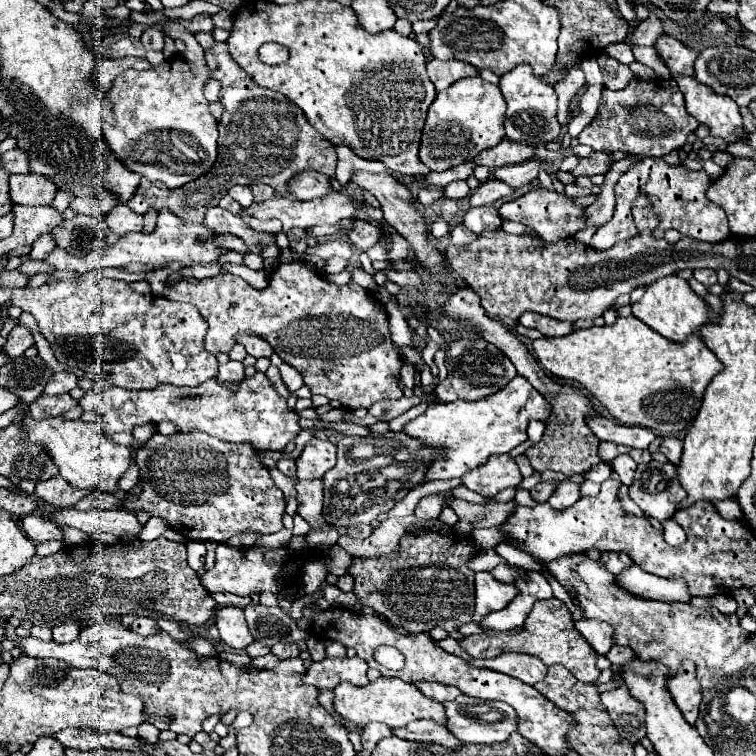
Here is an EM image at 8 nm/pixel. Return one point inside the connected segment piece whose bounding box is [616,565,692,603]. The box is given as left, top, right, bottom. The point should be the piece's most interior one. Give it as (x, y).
(645, 585)

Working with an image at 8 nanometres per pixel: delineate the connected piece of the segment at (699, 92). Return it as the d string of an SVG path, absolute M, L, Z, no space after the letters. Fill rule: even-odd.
M676 73L674 81L686 99L688 113L694 115L702 125L708 125L710 135L718 135L726 143L746 137L738 105L728 99L728 95L716 95L712 87L704 87L704 83L690 75Z

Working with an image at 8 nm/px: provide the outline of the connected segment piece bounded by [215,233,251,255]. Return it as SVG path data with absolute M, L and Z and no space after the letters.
M215 233L216 241L228 249L229 251L236 251L245 255L250 253L250 247L248 247L240 238L230 234L230 233Z

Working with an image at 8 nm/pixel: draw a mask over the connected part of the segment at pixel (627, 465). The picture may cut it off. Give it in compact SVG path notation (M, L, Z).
M620 455L620 457L616 457L610 465L612 465L612 469L620 475L620 481L622 481L624 485L630 485L630 483L632 483L632 475L634 475L636 463L634 463L628 455Z

